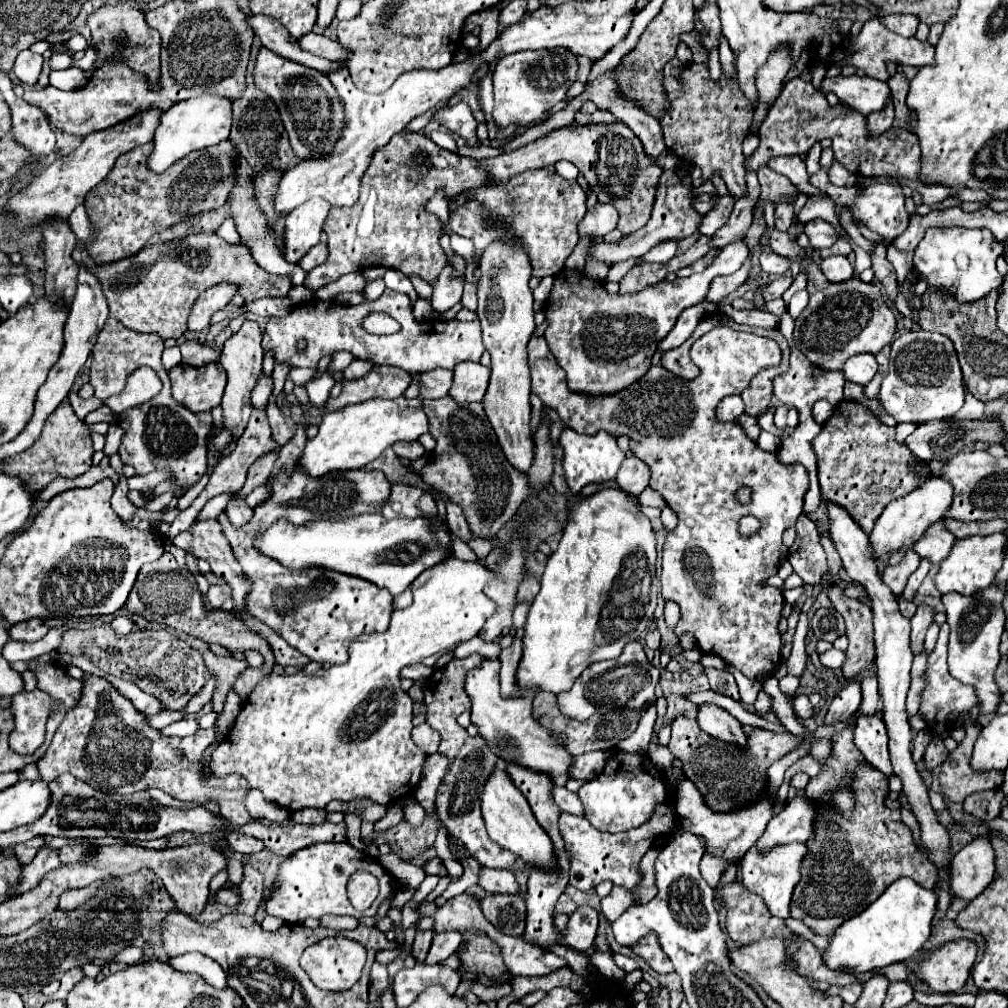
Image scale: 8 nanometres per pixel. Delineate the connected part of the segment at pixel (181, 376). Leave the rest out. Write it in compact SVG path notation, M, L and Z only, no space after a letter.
M207 363L203 367L175 365L169 369L171 395L177 403L193 413L209 411L221 405L227 375L221 363Z

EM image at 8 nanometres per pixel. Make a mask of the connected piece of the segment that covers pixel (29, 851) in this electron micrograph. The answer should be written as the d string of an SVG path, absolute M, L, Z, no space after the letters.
M35 837L35 839L31 839L31 841L25 841L25 843L19 843L17 847L13 847L13 851L15 851L15 855L19 857L21 865L29 865L43 843L45 843L43 837Z

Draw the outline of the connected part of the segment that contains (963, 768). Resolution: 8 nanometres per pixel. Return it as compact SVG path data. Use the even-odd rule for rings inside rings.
M965 719L965 739L957 745L955 751L949 753L945 763L941 765L941 789L945 797L954 802L962 803L969 793L973 791L987 791L987 789L999 789L1003 783L1001 771L989 771L989 773L975 773L969 767L973 743L981 731L981 727L969 723Z

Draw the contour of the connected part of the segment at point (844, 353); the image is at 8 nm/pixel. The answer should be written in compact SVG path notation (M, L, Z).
M771 229L771 243L769 249L777 255L785 255L789 259L799 261L799 265L805 269L807 273L807 291L809 291L809 305L805 307L805 311L801 311L801 315L795 319L795 331L793 331L793 339L797 343L797 349L817 367L825 367L827 371L837 371L843 367L843 363L859 353L879 353L885 345L891 343L895 329L897 329L897 321L893 311L885 305L883 295L881 295L881 287L875 283L863 283L859 277L851 277L845 283L833 285L829 283L823 273L819 271L817 263L809 261L809 253L805 253L799 245L797 239L793 239L789 233L781 233L777 229Z

